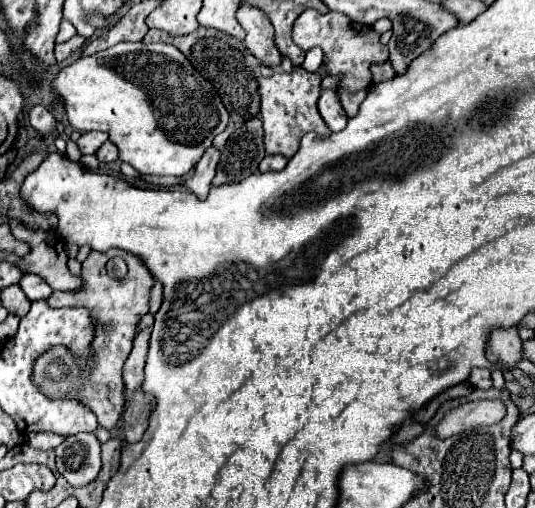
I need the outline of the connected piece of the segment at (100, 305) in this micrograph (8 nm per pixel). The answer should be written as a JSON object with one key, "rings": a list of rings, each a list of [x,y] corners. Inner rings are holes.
{"rings":[[[90,251],[90,255],[86,257],[86,261],[82,263],[82,279],[84,279],[84,287],[80,291],[72,291],[72,293],[62,293],[62,291],[54,291],[48,299],[48,305],[50,307],[88,307],[90,313],[92,313],[92,319],[96,323],[96,339],[94,339],[94,355],[96,355],[96,367],[91,369],[83,369],[80,365],[80,360],[77,357],[68,353],[66,347],[54,347],[50,349],[48,353],[43,353],[34,362],[34,383],[38,383],[46,395],[52,395],[53,398],[63,398],[66,396],[78,397],[82,399],[98,417],[98,423],[104,427],[104,429],[114,429],[122,417],[122,407],[124,407],[124,401],[126,401],[126,395],[124,395],[124,383],[122,383],[122,367],[130,355],[130,349],[132,349],[132,341],[134,341],[134,333],[136,333],[136,325],[140,323],[142,315],[148,313],[148,303],[150,303],[150,289],[154,285],[154,277],[150,275],[150,271],[146,271],[142,259],[138,259],[136,255],[130,255],[128,251],[118,251],[118,257],[126,259],[126,265],[128,265],[128,273],[120,279],[112,279],[104,269],[106,269],[106,263],[108,263],[108,255],[106,253],[98,253],[98,251]],[[61,359],[65,365],[65,375],[60,381],[53,381],[48,378],[46,374],[46,368],[49,363]]]}

